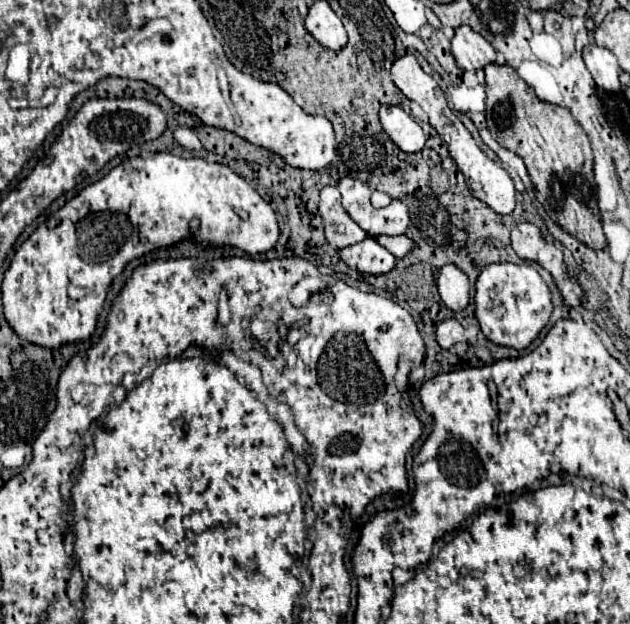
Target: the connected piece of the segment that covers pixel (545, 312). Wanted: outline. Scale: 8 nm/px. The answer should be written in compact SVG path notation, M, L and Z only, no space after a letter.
M487 265L481 271L475 289L475 315L479 319L481 331L495 345L507 345L513 349L529 347L553 313L551 291L531 265Z

